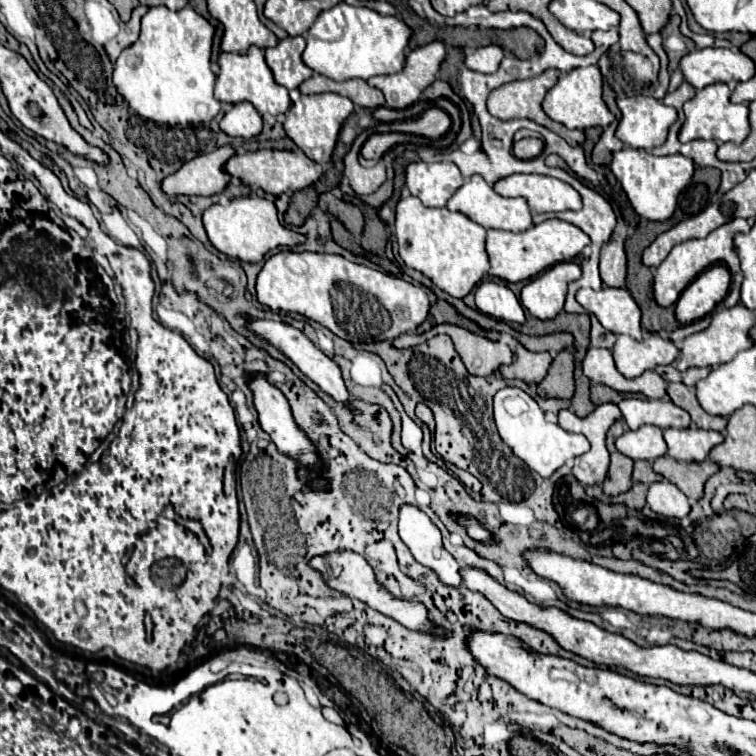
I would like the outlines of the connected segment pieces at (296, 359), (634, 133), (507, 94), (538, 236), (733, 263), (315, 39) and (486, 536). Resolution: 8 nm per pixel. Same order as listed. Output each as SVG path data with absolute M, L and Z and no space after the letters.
M249 320L249 328L259 334L261 338L265 338L267 342L271 342L275 348L279 348L289 360L293 360L293 364L307 376L311 378L325 394L329 394L335 402L339 404L351 404L351 394L341 378L341 370L339 366L329 358L325 356L301 330L289 326L289 324L283 324L283 322L273 322L273 320Z
M651 96L621 98L617 106L623 114L617 126L617 138L631 148L651 150L661 146L669 126L677 120L677 110L673 106L665 106Z
M545 70L543 74L535 76L535 78L527 78L527 80L515 80L515 82L509 82L509 84L503 84L499 86L497 90L493 90L489 94L489 100L487 100L487 108L489 112L499 118L499 120L511 120L511 118L529 118L541 126L547 126L551 132L559 134L563 140L567 140L571 146L581 146L583 140L585 140L585 134L581 130L567 130L563 124L551 120L543 108L541 108L541 102L547 94L547 90L557 82L559 78L559 70Z
M545 220L541 224L533 224L525 232L513 234L505 230L487 230L487 254L489 254L489 274L501 278L505 282L521 282L537 276L545 268L553 266L555 262L567 262L581 254L581 250L589 244L589 236L571 226L571 222L563 220Z
M735 218L735 220L719 226L717 230L713 230L709 236L705 236L701 240L687 240L687 242L677 244L655 272L655 286L653 288L655 288L657 304L659 306L673 306L677 302L679 294L695 280L695 276L711 264L725 264L731 272L739 272L739 258L733 248L733 236L737 232L749 232L749 230L751 230L751 226L747 220Z
M337 4L331 10L321 12L315 24L307 30L303 62L315 72L333 80L367 80L379 74L395 74L403 68L409 36L411 30L407 24L395 16L381 16L375 10L361 6Z
M459 516L459 524L463 524L467 528L467 534L479 542L489 542L491 540L491 534L477 522L477 520L471 520L471 518L465 518L465 516Z

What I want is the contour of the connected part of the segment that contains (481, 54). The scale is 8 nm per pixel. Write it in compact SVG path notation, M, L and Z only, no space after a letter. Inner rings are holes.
M495 44L483 46L465 58L465 66L475 72L481 72L481 74L491 74L499 68L499 62L503 60L503 56L505 54L499 46L495 46Z

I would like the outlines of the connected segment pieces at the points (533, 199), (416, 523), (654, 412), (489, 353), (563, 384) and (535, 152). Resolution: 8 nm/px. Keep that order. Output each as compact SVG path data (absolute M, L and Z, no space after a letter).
M511 174L493 184L493 190L501 196L523 196L531 212L561 212L579 210L579 192L563 180L543 174Z
M403 504L399 508L399 538L411 550L413 558L423 566L431 568L445 584L461 586L461 576L457 574L459 564L443 548L439 528L429 520L425 512L417 506Z
M623 398L619 404L623 420L631 430L637 430L641 424L653 424L659 428L687 428L691 418L685 410L675 406L669 398L665 400L647 400L647 398Z
M439 324L439 326L433 326L433 336L435 334L451 336L463 364L467 366L469 374L475 374L475 376L489 376L501 364L511 364L513 360L513 352L509 346L477 336L461 326Z
M563 350L553 358L547 376L537 384L537 394L543 398L571 398L573 390L573 354Z
M523 138L513 144L513 154L521 160L529 160L539 156L543 150L543 142L539 138Z

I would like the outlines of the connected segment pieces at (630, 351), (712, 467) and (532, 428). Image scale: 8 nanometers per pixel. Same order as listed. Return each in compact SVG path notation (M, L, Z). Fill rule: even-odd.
M619 334L613 348L615 366L625 378L637 378L645 370L653 370L659 364L671 364L677 354L677 346L659 334L645 334L643 340Z
M661 456L653 462L653 470L661 476L665 476L669 482L679 486L683 494L695 502L703 496L703 484L709 476L713 476L719 466L715 462L703 460L703 462L675 462L669 456Z
M507 386L493 396L493 418L501 440L513 450L515 456L519 456L531 470L535 470L543 478L549 478L567 460L573 460L575 456L581 456L589 450L589 442L583 434L573 434L563 430L559 424L545 422L539 404L521 388Z

